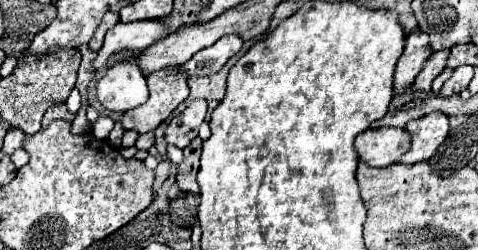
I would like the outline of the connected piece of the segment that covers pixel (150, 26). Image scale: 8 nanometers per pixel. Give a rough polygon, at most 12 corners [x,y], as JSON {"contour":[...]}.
{"contour":[[161,21],[117,23],[95,59],[119,49],[145,49],[167,35]]}

